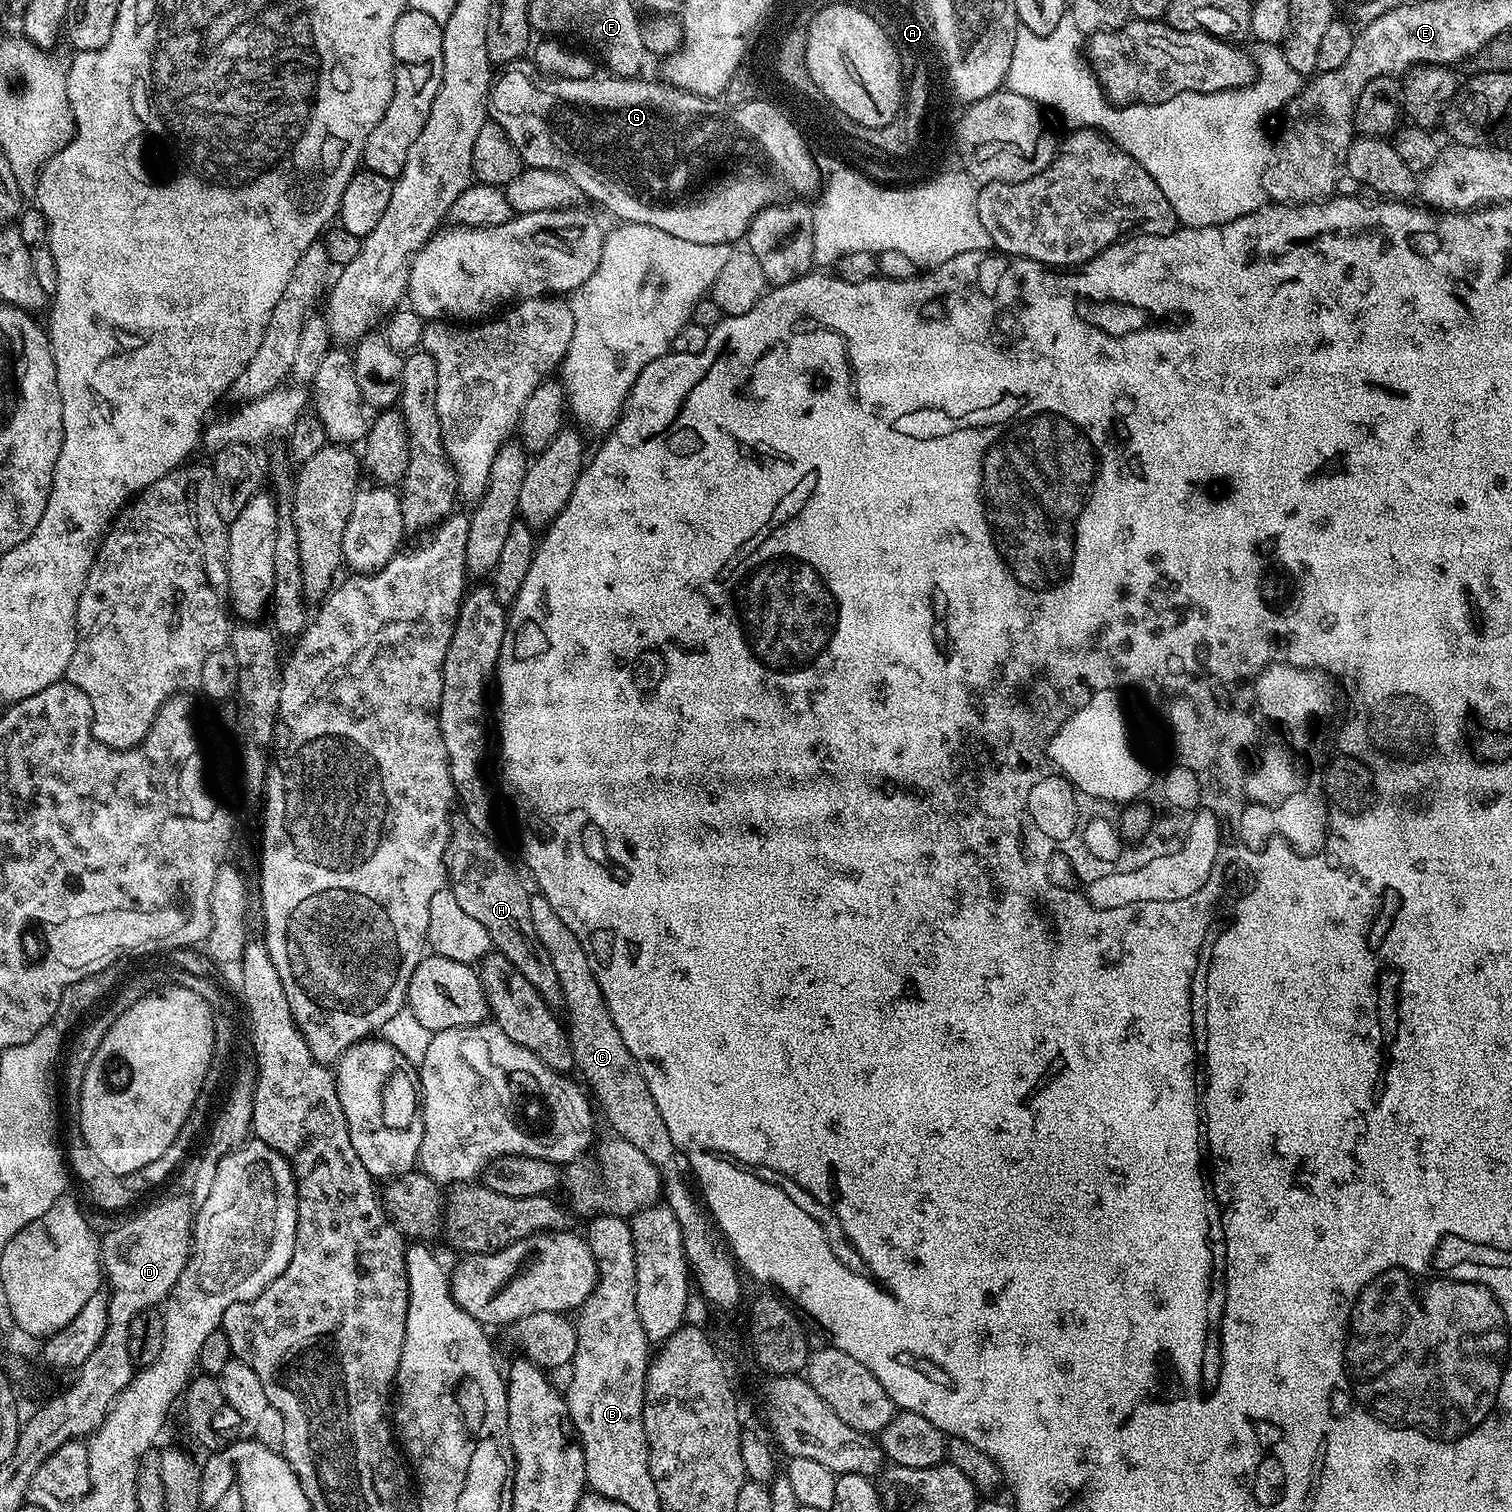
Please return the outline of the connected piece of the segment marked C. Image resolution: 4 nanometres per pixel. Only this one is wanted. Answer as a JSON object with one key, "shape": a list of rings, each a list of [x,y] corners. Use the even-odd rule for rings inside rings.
{"shape":[[[539,892],[529,895],[530,920],[534,932],[542,946],[550,954],[551,965],[557,971],[558,982],[562,987],[562,1006],[566,1008],[566,1024],[571,1044],[573,1067],[587,1080],[591,1095],[597,1098],[606,1112],[606,1118],[619,1139],[630,1142],[654,1162],[660,1171],[662,1186],[676,1186],[687,1182],[691,1168],[689,1160],[681,1157],[666,1130],[666,1122],[657,1110],[654,1098],[646,1086],[640,1067],[634,1062],[633,1055],[626,1050],[622,1036],[610,1018],[605,1006],[604,995],[593,976],[589,959],[582,950],[581,943],[573,932],[558,917],[549,900]]]}

